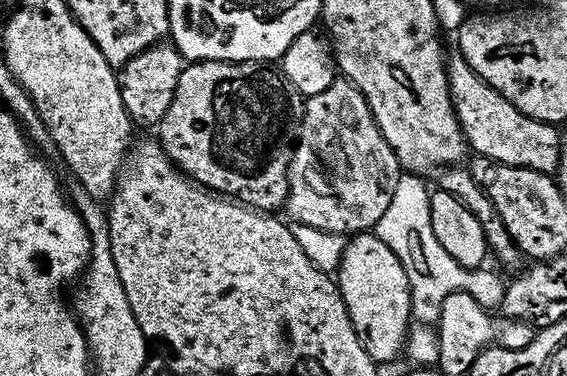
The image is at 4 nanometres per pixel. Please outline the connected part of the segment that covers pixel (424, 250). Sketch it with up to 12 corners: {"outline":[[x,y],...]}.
{"outline":[[401,177],[374,233],[407,274],[413,319],[439,325],[468,293],[497,311],[507,283],[462,269],[434,234],[430,190]]}

